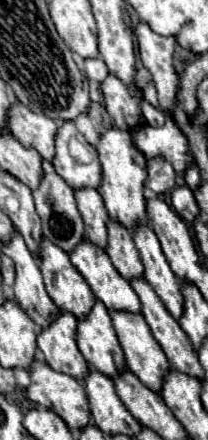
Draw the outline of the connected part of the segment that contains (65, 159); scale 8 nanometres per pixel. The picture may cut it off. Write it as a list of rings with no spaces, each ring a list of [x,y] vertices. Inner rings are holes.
[[[65,121],[55,135],[55,157],[53,157],[55,171],[73,187],[99,187],[101,179],[101,167],[97,161],[95,149],[85,141],[85,137],[77,131],[73,121]],[[77,139],[85,145],[85,149],[91,153],[91,163],[79,163],[71,153],[71,141]]]

